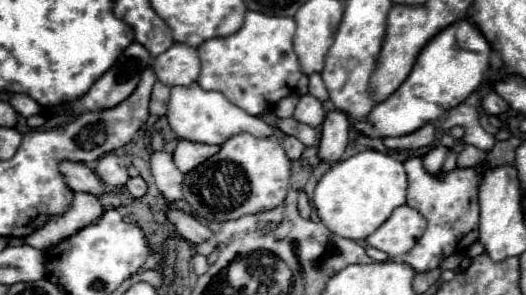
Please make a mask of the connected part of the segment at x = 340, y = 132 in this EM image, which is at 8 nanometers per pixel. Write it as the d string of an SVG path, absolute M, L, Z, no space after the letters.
M329 112L325 122L323 122L323 132L321 132L321 142L319 142L319 158L321 162L333 164L339 162L345 146L349 142L349 130L351 124L347 120L347 114L343 112Z

